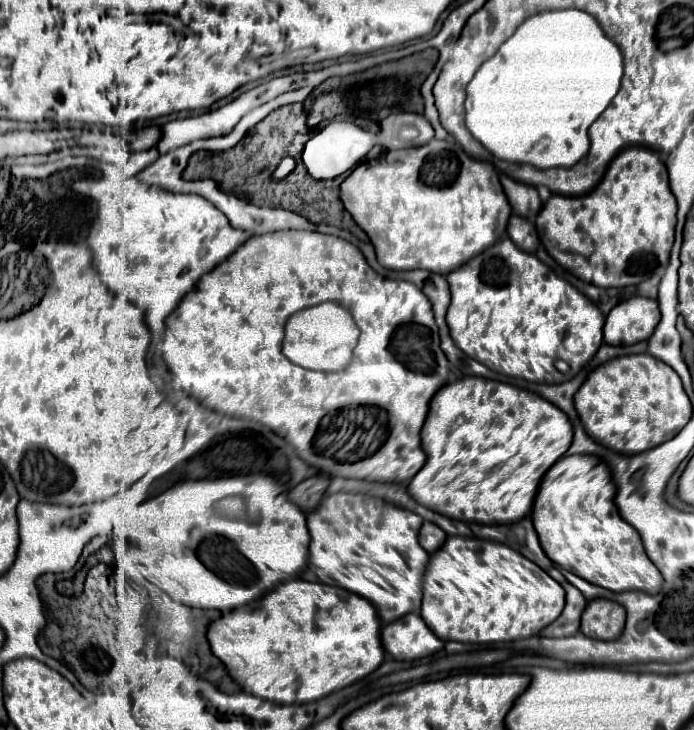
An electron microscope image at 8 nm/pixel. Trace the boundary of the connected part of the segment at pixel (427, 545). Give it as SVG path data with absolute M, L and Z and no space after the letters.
M424 522L422 528L420 528L420 536L418 538L420 538L420 546L424 546L424 550L428 550L432 554L442 546L442 542L446 540L446 534L436 524Z

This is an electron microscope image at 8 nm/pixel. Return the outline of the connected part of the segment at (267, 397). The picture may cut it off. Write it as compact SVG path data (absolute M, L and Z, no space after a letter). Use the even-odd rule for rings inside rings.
M282 230L282 232L252 236L248 242L244 242L240 246L240 250L236 250L230 258L226 258L210 274L206 274L196 284L196 288L178 304L178 308L168 316L166 334L164 334L164 342L162 342L162 358L168 364L168 370L172 372L172 376L182 386L182 390L188 392L190 396L198 398L198 402L202 406L212 408L216 412L224 412L228 416L254 420L254 422L260 422L260 424L272 428L278 436L282 436L286 442L290 442L296 448L296 454L304 462L308 462L310 466L316 466L320 472L324 472L328 476L356 478L356 480L368 480L368 482L408 482L424 466L426 454L420 448L420 430L422 430L422 424L426 420L428 404L430 404L432 396L438 392L438 388L448 384L448 374L450 374L450 362L440 348L440 332L438 332L438 326L434 322L430 300L422 292L418 292L418 288L412 282L393 280L376 274L368 266L362 252L356 246L352 246L350 242L346 242L338 236L308 232L308 230ZM328 300L338 302L350 311L354 322L361 331L360 339L358 346L354 348L354 358L352 358L352 362L346 370L340 370L340 372L310 372L306 368L292 364L282 354L282 340L280 338L284 338L284 324L294 312L298 312L302 308L310 308L310 306L320 304L320 302L328 302Z

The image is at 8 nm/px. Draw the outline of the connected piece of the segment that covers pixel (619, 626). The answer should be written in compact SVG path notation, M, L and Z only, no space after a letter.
M596 598L588 602L582 614L582 634L596 640L616 640L624 632L626 610L618 602Z

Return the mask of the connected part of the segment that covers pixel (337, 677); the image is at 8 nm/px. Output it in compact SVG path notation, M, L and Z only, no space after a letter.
M294 578L294 580L288 580L284 584L280 584L276 590L264 594L264 598L248 604L248 606L242 606L242 608L236 608L228 614L224 614L222 618L214 620L208 628L208 642L210 642L210 648L212 648L212 654L224 662L224 666L228 668L230 676L252 696L258 696L258 698L264 698L264 700L270 700L270 702L276 702L276 704L304 704L304 702L316 702L336 690L342 690L358 680L364 680L368 674L372 674L382 662L384 662L384 646L380 646L380 620L376 618L376 608L366 600L366 598L360 598L358 594L352 594L348 590L342 590L342 588L336 588L336 586L326 586L326 584L312 584L312 582L306 582L302 578Z

